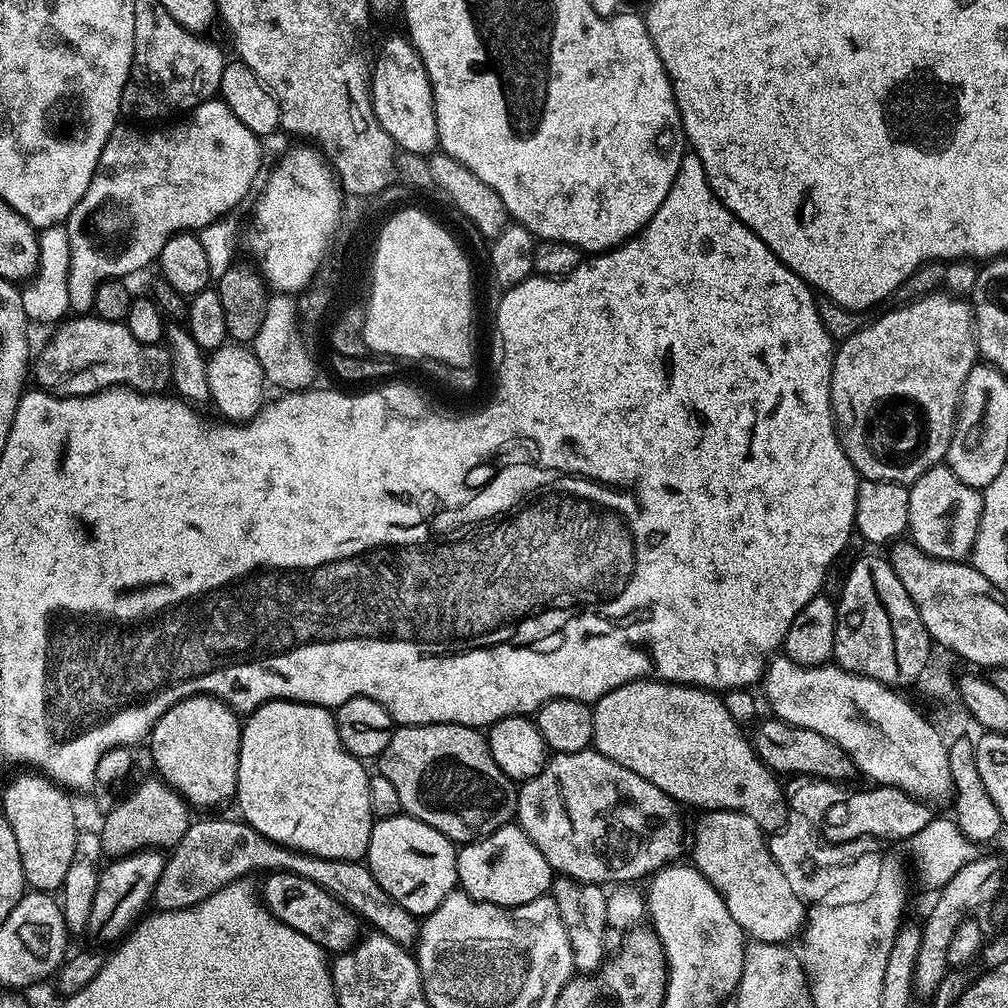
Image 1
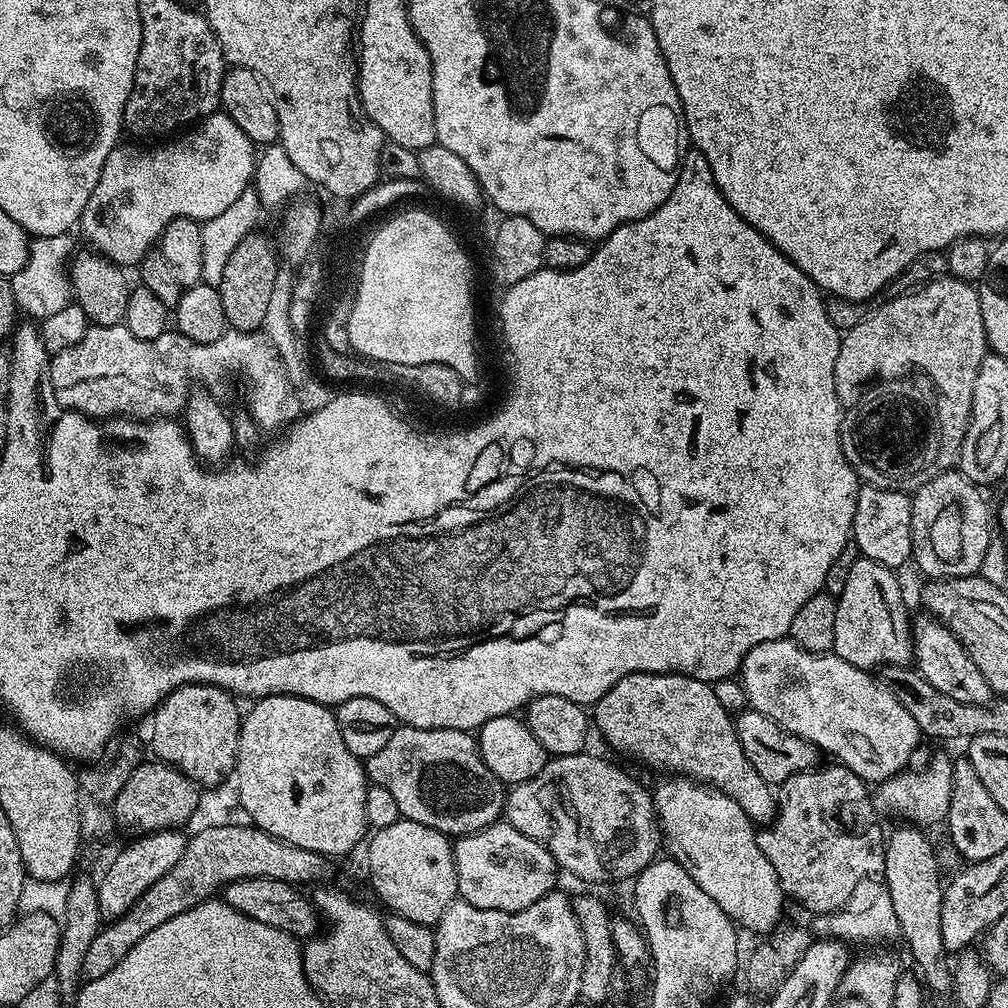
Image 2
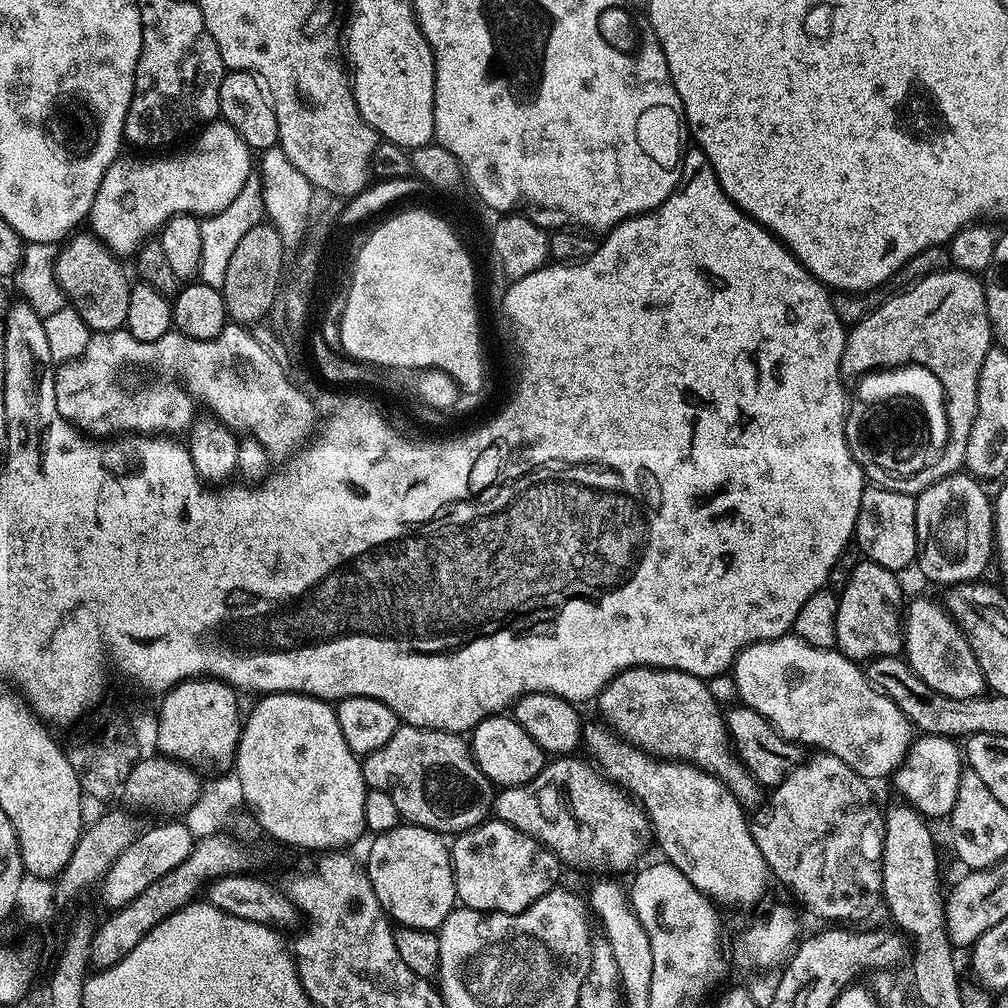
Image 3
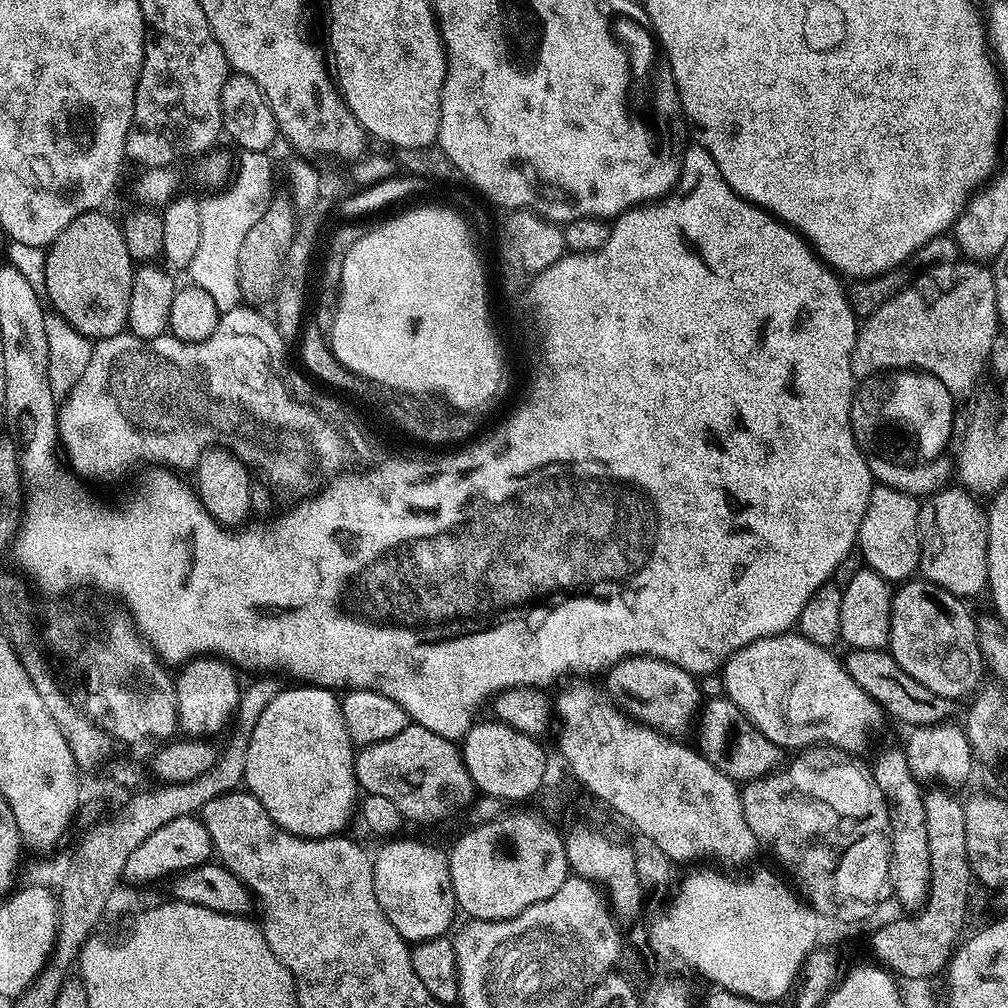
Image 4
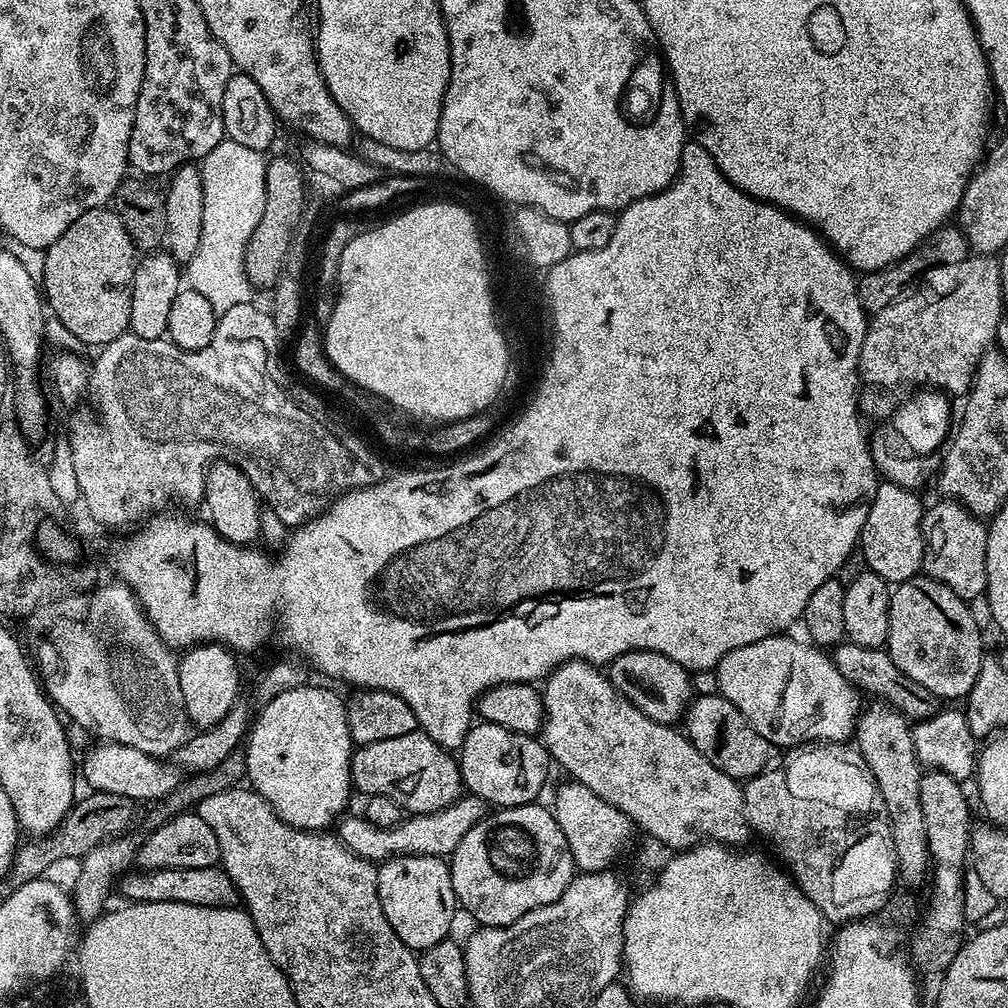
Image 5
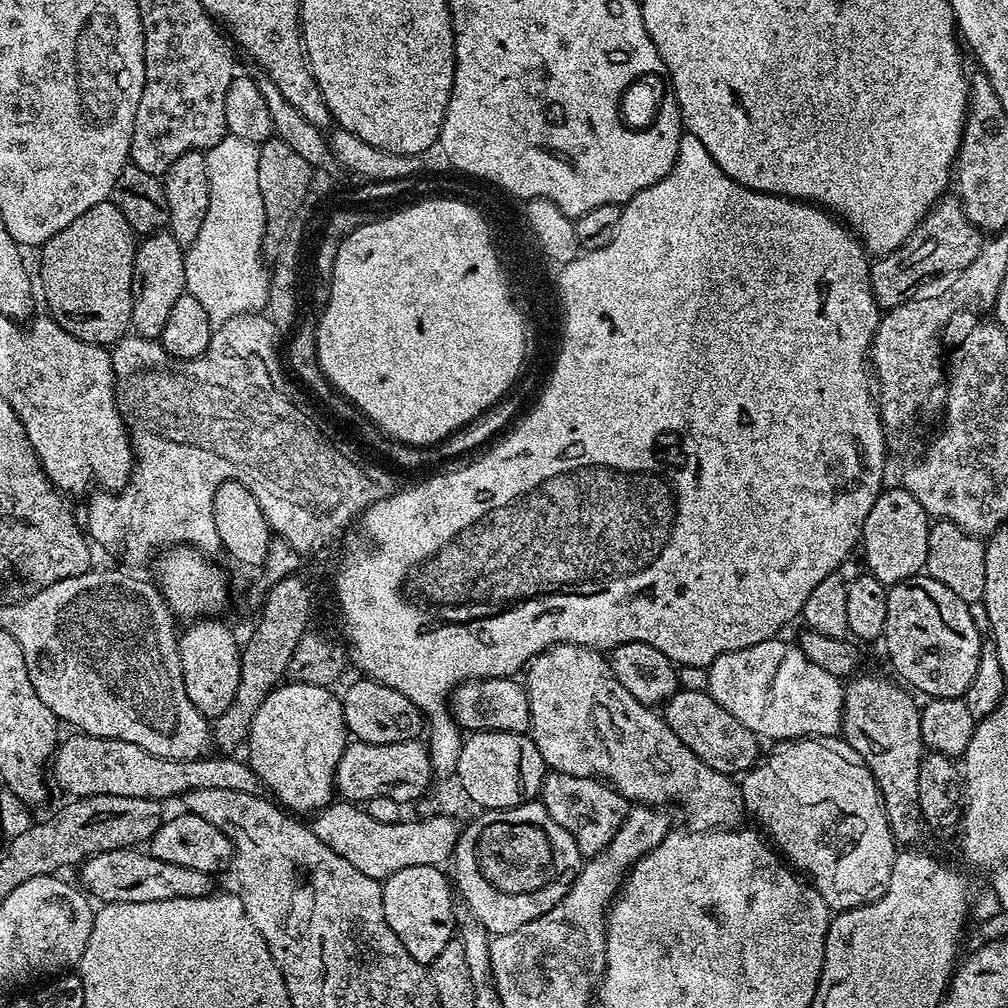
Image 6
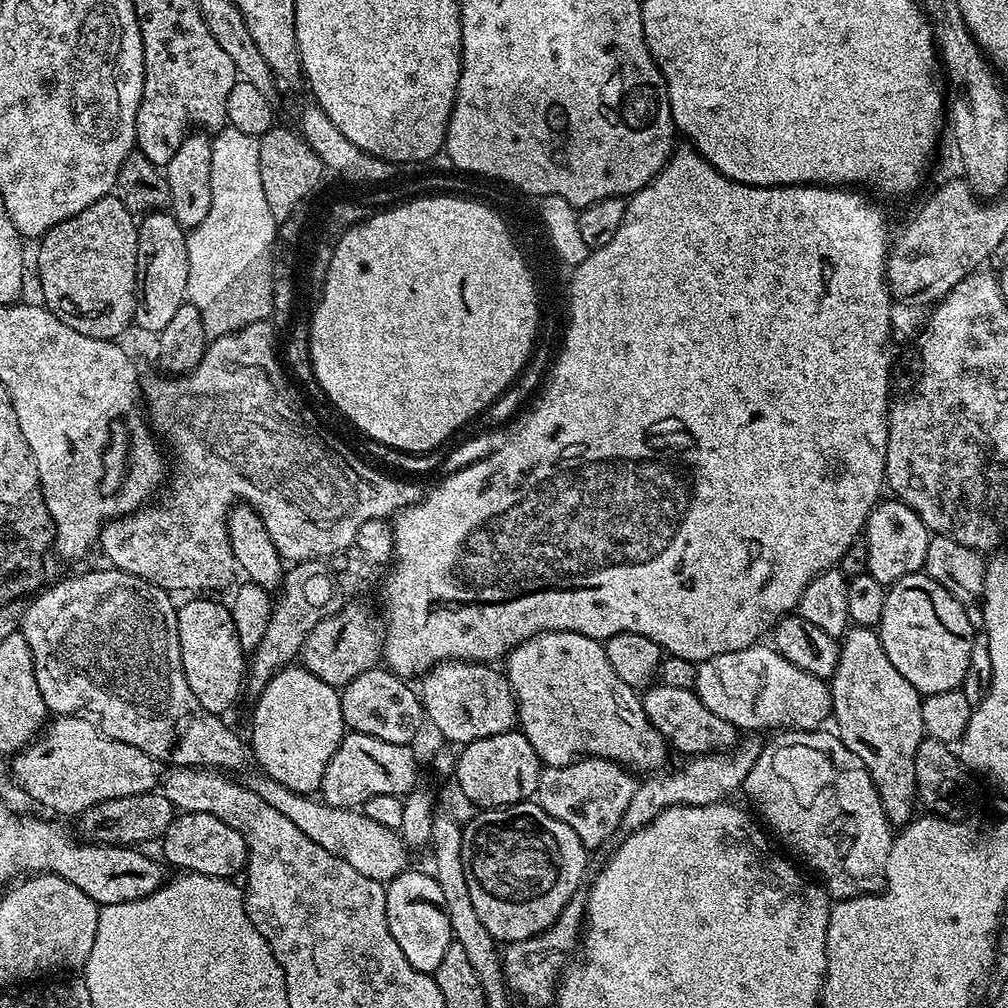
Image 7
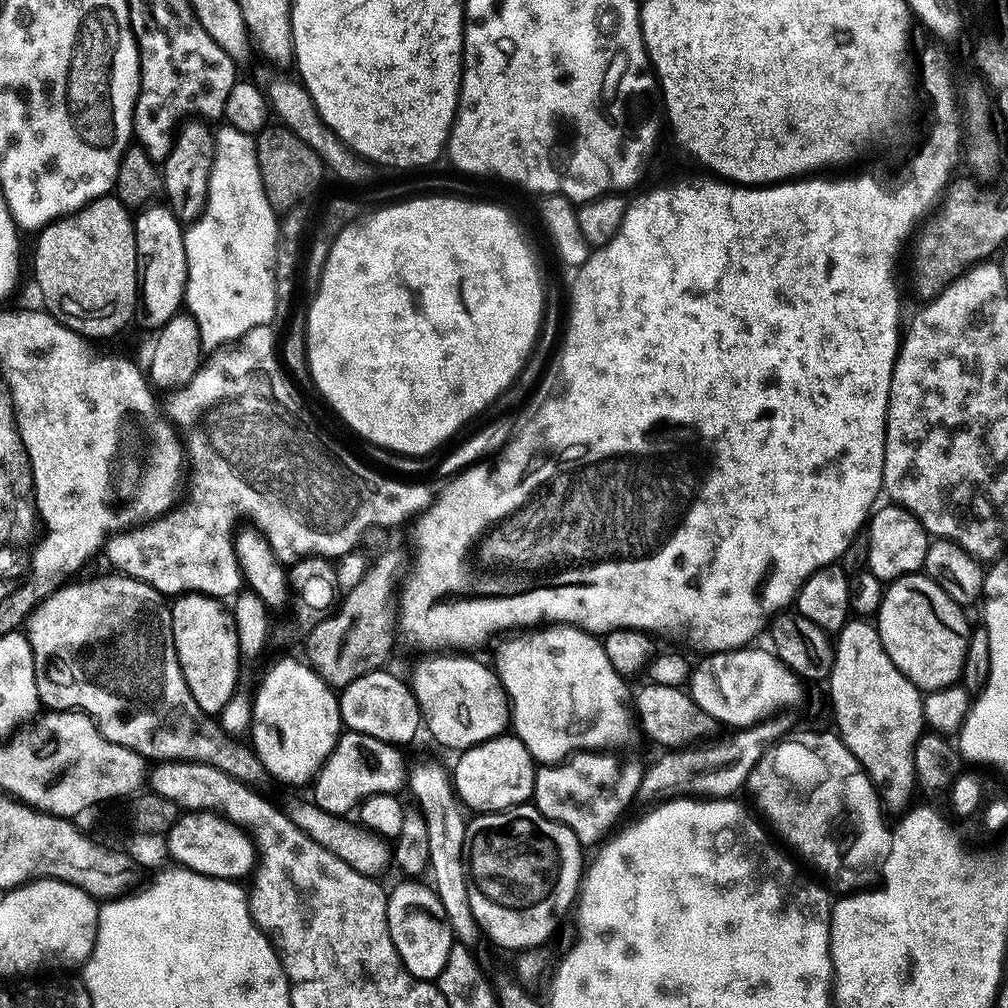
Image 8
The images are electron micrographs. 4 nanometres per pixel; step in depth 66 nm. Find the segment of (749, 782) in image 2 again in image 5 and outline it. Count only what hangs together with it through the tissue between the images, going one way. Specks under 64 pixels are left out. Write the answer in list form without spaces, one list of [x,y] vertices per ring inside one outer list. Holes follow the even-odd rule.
[[[627,652],[610,661],[606,668],[608,680],[646,718],[659,724],[675,725],[687,712],[694,699],[689,669],[657,652]]]

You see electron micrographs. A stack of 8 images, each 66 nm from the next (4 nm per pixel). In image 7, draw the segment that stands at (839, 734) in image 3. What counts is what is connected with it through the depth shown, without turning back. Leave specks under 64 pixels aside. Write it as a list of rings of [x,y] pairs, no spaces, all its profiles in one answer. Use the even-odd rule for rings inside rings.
[[[757,642],[751,648],[734,650],[726,654],[718,654],[714,658],[703,661],[696,669],[696,696],[718,718],[726,718],[738,730],[744,728],[776,728],[772,730],[799,730],[815,732],[821,727],[824,719],[832,716],[832,690],[829,681],[820,680],[814,674],[806,674],[806,670],[798,670],[794,662],[790,662],[775,647],[763,648]]]

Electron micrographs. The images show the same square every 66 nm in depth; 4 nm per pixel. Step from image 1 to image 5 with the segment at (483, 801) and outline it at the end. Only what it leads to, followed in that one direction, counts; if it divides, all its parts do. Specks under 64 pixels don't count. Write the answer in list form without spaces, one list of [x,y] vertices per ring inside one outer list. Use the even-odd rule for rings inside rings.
[[[419,730],[402,738],[359,745],[352,754],[352,787],[365,797],[390,798],[405,813],[417,816],[451,806],[465,791],[457,757]]]

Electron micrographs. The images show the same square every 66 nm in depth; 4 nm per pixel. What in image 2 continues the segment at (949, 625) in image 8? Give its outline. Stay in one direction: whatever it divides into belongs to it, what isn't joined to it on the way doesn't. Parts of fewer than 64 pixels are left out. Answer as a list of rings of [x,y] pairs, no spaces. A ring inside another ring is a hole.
[[[920,614],[917,620],[915,617],[911,625],[914,667],[926,678],[926,682],[930,682],[930,686],[934,686],[934,690],[942,690],[942,694],[950,694],[950,698],[967,704],[987,704],[993,699],[994,693],[982,678],[982,670],[974,666],[974,658],[970,658],[948,625],[927,614]]]

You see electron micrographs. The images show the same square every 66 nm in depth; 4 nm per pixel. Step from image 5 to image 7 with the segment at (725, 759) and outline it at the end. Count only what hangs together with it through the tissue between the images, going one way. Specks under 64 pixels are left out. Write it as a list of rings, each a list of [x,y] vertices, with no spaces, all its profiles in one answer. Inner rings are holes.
[[[657,683],[643,693],[642,699],[646,718],[650,718],[654,730],[658,730],[658,734],[662,734],[662,738],[675,751],[677,748],[678,751],[688,752],[684,754],[693,757],[708,756],[711,752],[728,752],[737,747],[738,729],[726,722],[726,718],[718,718],[714,710],[710,710],[697,698],[693,689]]]

